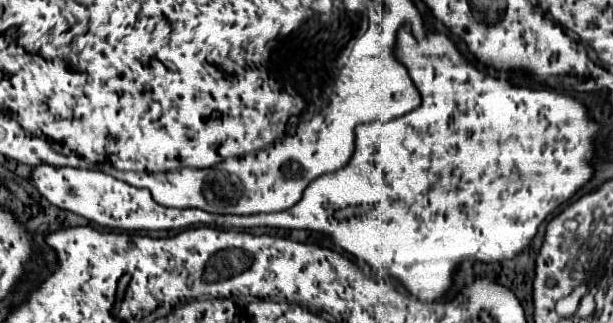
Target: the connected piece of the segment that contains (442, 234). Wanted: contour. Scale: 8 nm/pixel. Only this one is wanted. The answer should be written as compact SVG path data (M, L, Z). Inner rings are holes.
M399 30L397 36L397 48L395 54L399 58L399 62L409 70L411 80L415 82L417 90L421 92L421 106L405 116L399 116L395 120L389 120L385 124L381 122L369 122L369 124L361 124L355 128L355 154L351 158L351 162L331 174L323 174L317 180L313 180L307 190L303 192L301 202L297 202L293 208L285 210L285 212L276 213L260 213L253 214L253 216L225 216L225 214L209 214L205 210L173 210L173 208L165 208L157 202L151 200L151 194L145 188L135 188L129 186L121 180L111 178L105 172L99 170L77 170L77 168L53 168L47 164L41 164L37 168L33 168L33 180L37 182L37 190L57 208L75 212L99 226L107 226L107 228L119 228L119 230L183 230L187 226L215 226L215 228L253 228L253 226L273 226L273 228L303 228L303 230L317 230L317 232L325 232L333 238L333 244L340 248L342 251L353 254L356 260L359 260L369 265L375 278L397 278L399 282L403 282L403 286L417 296L419 300L425 302L433 302L435 298L443 296L449 286L451 286L451 274L457 268L459 262L463 260L481 260L481 262L495 262L495 260L505 260L505 258L513 258L517 256L529 242L531 238L537 234L539 224L565 200L569 200L589 178L591 178L591 166L589 160L593 158L593 142L591 136L597 134L597 124L593 124L587 116L587 110L583 106L583 102L575 100L569 94L561 94L555 90L529 90L529 88L517 88L511 86L505 78L499 76L491 76L485 72L479 72L475 66L471 66L455 48L455 44L445 36L445 34L427 34L425 42L417 42L409 30Z

